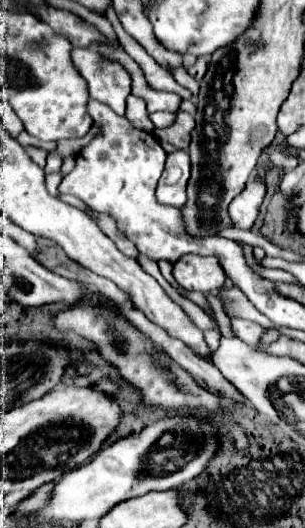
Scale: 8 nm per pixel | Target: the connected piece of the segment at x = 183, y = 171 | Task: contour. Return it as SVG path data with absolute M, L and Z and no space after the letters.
M187 151L169 153L165 171L157 185L157 199L161 203L173 205L173 207L185 205L185 197L187 197L185 189L187 189L187 181L189 181L189 171L191 171L191 163L189 163Z

